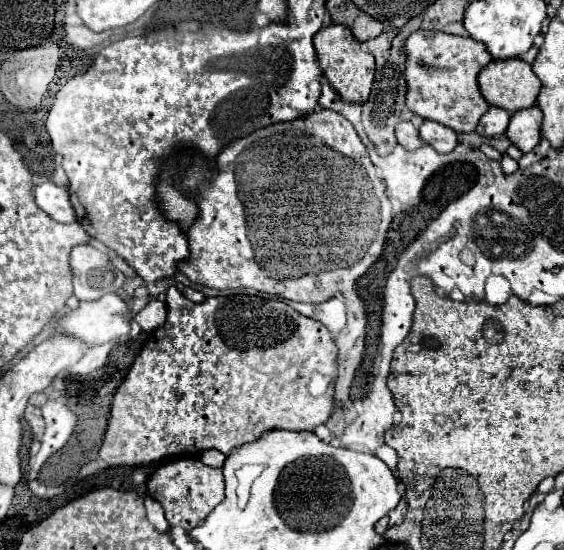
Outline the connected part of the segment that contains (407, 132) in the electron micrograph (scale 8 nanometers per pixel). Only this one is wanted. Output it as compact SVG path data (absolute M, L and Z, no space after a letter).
M399 122L399 126L395 128L395 136L405 150L417 150L423 146L419 130L411 122Z

